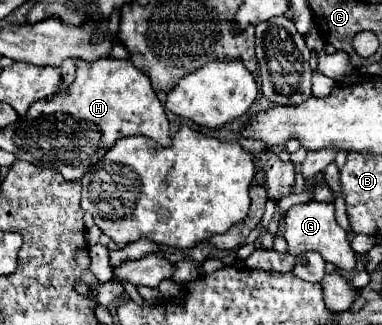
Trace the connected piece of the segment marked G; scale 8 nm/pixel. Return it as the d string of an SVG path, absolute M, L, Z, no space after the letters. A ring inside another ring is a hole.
M310 200L310 202L304 202L304 204L296 204L286 212L284 222L286 222L284 238L288 242L290 254L298 256L302 252L316 250L316 252L322 254L322 258L326 262L332 262L340 270L352 270L356 266L356 252L350 248L346 232L336 222L336 208L334 208L332 202Z

